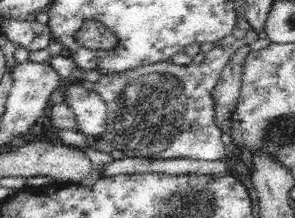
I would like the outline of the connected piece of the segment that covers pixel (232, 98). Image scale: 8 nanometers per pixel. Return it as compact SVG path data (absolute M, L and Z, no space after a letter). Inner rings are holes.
M242 44L232 53L222 68L220 80L213 92L216 120L222 129L230 126L231 114L239 101L242 69L249 53L250 44Z

